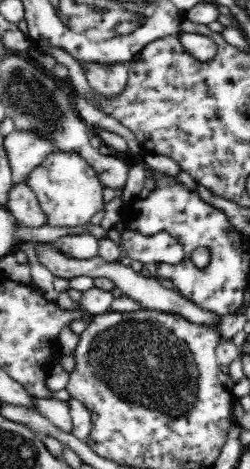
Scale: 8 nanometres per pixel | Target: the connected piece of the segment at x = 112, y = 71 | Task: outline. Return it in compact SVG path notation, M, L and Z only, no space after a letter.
M90 63L81 65L88 77L90 86L105 99L120 97L128 86L128 65L103 65L103 63Z

